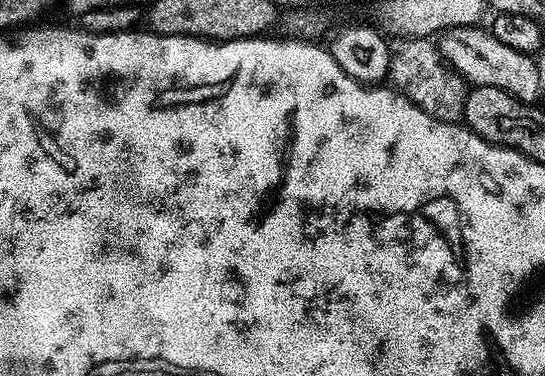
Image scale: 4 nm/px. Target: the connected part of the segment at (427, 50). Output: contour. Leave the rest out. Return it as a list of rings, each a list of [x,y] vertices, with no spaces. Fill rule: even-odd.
[[[401,38],[391,46],[389,82],[405,95],[421,112],[429,112],[442,122],[464,121],[469,83],[462,74],[452,70],[439,55],[439,47],[431,38]]]

